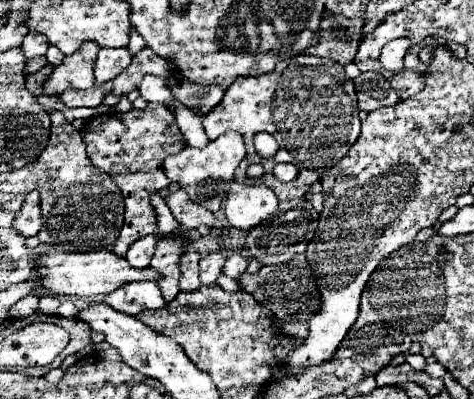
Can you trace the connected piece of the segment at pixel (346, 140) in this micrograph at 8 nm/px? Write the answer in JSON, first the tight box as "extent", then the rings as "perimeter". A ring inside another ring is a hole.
{"extent":[203,55,359,201],"perimeter":[[[297,55],[293,59],[283,59],[277,63],[273,73],[261,77],[239,77],[225,91],[225,97],[213,113],[203,117],[205,133],[213,141],[227,131],[237,131],[243,135],[247,145],[247,155],[243,163],[237,167],[235,181],[245,181],[247,167],[251,163],[261,163],[265,173],[261,177],[275,193],[279,201],[305,197],[311,183],[319,181],[321,175],[335,167],[345,155],[347,149],[359,137],[359,107],[353,89],[353,81],[345,75],[341,65],[327,65],[331,61],[317,59],[311,55]],[[257,133],[271,133],[279,145],[275,153],[277,163],[293,163],[299,169],[299,177],[289,183],[271,177],[271,159],[263,161],[253,145],[253,137]]]}

